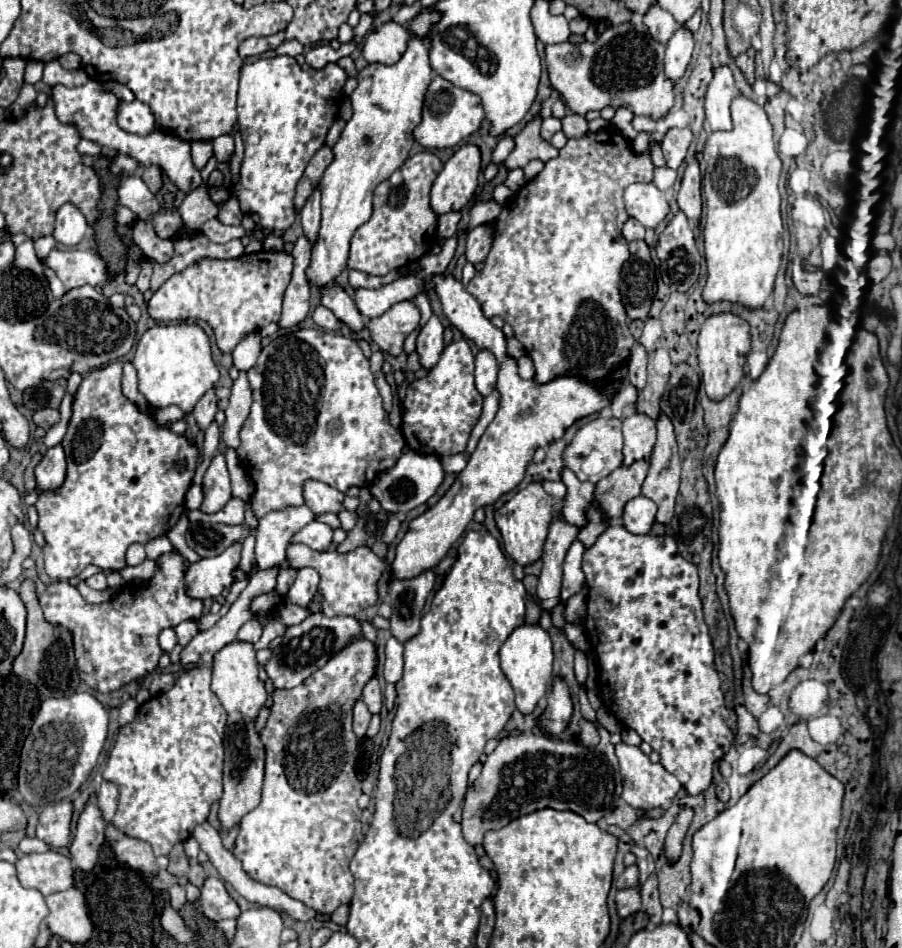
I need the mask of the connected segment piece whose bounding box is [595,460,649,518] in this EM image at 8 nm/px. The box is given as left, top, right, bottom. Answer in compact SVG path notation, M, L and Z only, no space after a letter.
M637 460L631 466L621 466L617 472L605 476L595 484L595 502L603 508L607 518L619 518L625 504L641 494L641 484L647 476L649 462Z

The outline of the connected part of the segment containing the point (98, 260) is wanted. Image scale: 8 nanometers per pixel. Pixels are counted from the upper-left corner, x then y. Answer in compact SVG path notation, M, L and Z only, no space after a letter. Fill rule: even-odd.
M53 250L47 256L47 266L55 270L65 290L85 284L103 286L111 278L107 262L95 250Z

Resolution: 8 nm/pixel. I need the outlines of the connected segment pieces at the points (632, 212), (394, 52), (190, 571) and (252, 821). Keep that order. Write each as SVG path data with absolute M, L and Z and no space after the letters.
M631 184L625 190L627 214L645 228L657 228L669 214L669 202L655 184Z
M387 20L381 28L369 32L363 40L363 56L367 62L395 64L405 52L405 44L409 40L409 32L405 26Z
M231 544L223 554L213 558L201 558L185 570L185 592L191 598L205 600L221 596L225 586L233 584L231 570L239 564L241 544Z
M357 640L357 644L351 644L349 648L341 650L337 656L333 656L333 660L329 660L329 664L325 664L323 668L319 668L313 676L309 676L305 682L301 682L295 688L281 688L275 690L273 694L273 706L271 706L271 716L267 720L265 730L261 732L261 740L265 744L265 752L267 752L267 762L265 762L265 782L263 782L263 794L261 794L261 802L255 810L251 810L249 814L243 816L241 820L241 828L239 828L239 836L233 848L233 854L243 862L245 872L249 872L249 876L253 876L253 880L269 884L269 886L277 886L279 890L283 890L287 896L305 902L309 908L317 910L319 914L331 914L337 906L341 904L349 904L351 896L353 896L353 884L355 884L355 876L349 870L349 862L355 854L355 850L359 848L361 840L363 840L363 826L361 826L361 810L357 806L357 800L361 796L361 782L357 780L355 774L355 760L359 754L359 738L355 736L353 728L351 728L351 718L353 718L353 704L355 700L361 696L361 688L365 686L365 678L369 680L369 676L373 676L377 666L377 656L375 656L375 646L369 644L369 640Z

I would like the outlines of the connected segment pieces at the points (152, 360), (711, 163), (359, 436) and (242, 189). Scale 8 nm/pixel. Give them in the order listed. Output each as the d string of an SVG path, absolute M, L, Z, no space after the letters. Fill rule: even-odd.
M157 324L149 328L137 342L133 366L139 376L139 390L151 406L165 408L177 404L183 412L191 412L197 400L217 384L219 370L213 362L209 336L199 324Z
M739 94L731 102L731 116L733 128L729 132L711 132L703 148L703 158L707 162L707 170L703 176L703 194L707 198L707 220L703 228L703 240L709 270L707 284L703 288L703 298L705 302L731 300L747 308L761 308L773 292L775 276L783 256L783 220L779 212L781 196L777 188L781 174L781 158L775 148L773 126L761 104Z
M301 328L301 330L295 330L295 332L287 332L285 336L275 338L273 342L269 342L261 350L261 356L259 356L257 364L247 374L249 374L249 384L251 384L251 390L253 390L253 406L251 406L251 414L247 416L247 420L241 428L241 446L239 446L237 454L239 454L241 466L245 468L245 472L249 472L249 476L255 484L255 494L251 496L251 502L249 502L255 518L263 518L271 510L281 510L281 508L287 508L287 506L301 506L303 504L303 486L305 486L307 480L319 480L319 482L325 482L325 484L346 493L349 486L367 488L379 472L383 472L385 468L391 468L399 460L399 456L401 456L401 434L399 434L397 428L393 428L389 424L387 412L381 406L381 396L375 388L373 374L369 370L369 360L363 356L361 348L357 346L357 342L353 338L345 338L343 334L323 332L319 328Z
M261 58L241 68L237 114L245 142L245 156L239 182L231 186L231 196L241 204L241 212L259 214L259 224L273 232L283 232L295 220L293 196L299 178L311 156L325 144L327 130L339 114L347 72L329 62L325 68L301 70L295 58ZM257 134L253 144L251 136Z

